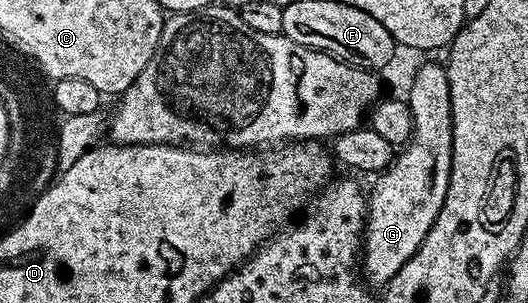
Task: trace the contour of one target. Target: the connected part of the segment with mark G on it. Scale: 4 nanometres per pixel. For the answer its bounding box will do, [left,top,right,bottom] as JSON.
[358,64,452,287]

